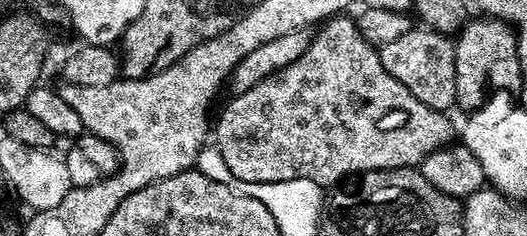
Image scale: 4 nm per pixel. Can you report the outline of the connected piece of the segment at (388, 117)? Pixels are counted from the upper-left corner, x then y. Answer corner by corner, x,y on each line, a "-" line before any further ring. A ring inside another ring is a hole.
334,17
322,22
319,30
310,41
310,47
299,57
299,61
291,61
291,65
287,65
287,69
279,69
279,73
259,81
259,85
247,89
242,95
233,95
221,116
218,119
216,116
216,146
221,152
223,161
227,161
227,169
231,169
233,176
242,184
252,185
255,183
278,183
279,181
291,181
292,179
310,179
316,183
328,185
328,183
337,183
340,179
347,178
348,175
357,175
360,171
380,173
390,171
396,167
416,168
432,151
438,151
452,140
449,138
455,135
455,127
453,131
453,123
448,119
450,116
446,112
436,111
427,105
423,105
423,101
419,101
415,97
415,93
411,93
411,89
407,89
407,85
399,82
393,76
392,71
386,69
385,62
381,59
380,50
364,39
358,24
352,18
351,20
345,18
349,17

